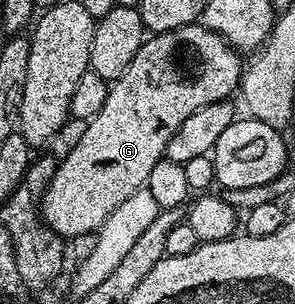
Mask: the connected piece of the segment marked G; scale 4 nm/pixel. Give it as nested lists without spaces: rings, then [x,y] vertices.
[[[198,21],[191,22],[187,26],[178,26],[169,32],[161,32],[160,34],[151,34],[142,44],[141,48],[137,48],[137,56],[133,56],[133,60],[129,64],[129,68],[125,68],[125,72],[121,72],[121,76],[108,89],[105,96],[105,104],[95,116],[87,120],[85,133],[81,136],[79,143],[74,145],[73,152],[69,152],[58,163],[55,175],[48,188],[43,193],[41,199],[41,217],[51,230],[55,231],[60,238],[66,240],[73,237],[81,237],[83,234],[95,234],[105,224],[105,220],[109,220],[109,216],[117,209],[121,208],[121,204],[125,204],[125,200],[129,200],[129,196],[133,196],[133,192],[144,189],[149,180],[149,172],[153,172],[153,168],[165,157],[167,153],[167,145],[169,140],[173,140],[173,136],[177,132],[177,128],[181,128],[181,124],[189,116],[193,116],[193,112],[197,112],[201,108],[205,108],[209,104],[217,104],[218,102],[228,101],[232,97],[231,93],[240,89],[243,81],[243,72],[245,62],[242,62],[240,51],[236,50],[231,43],[220,36],[217,32],[213,32],[200,24]]]

